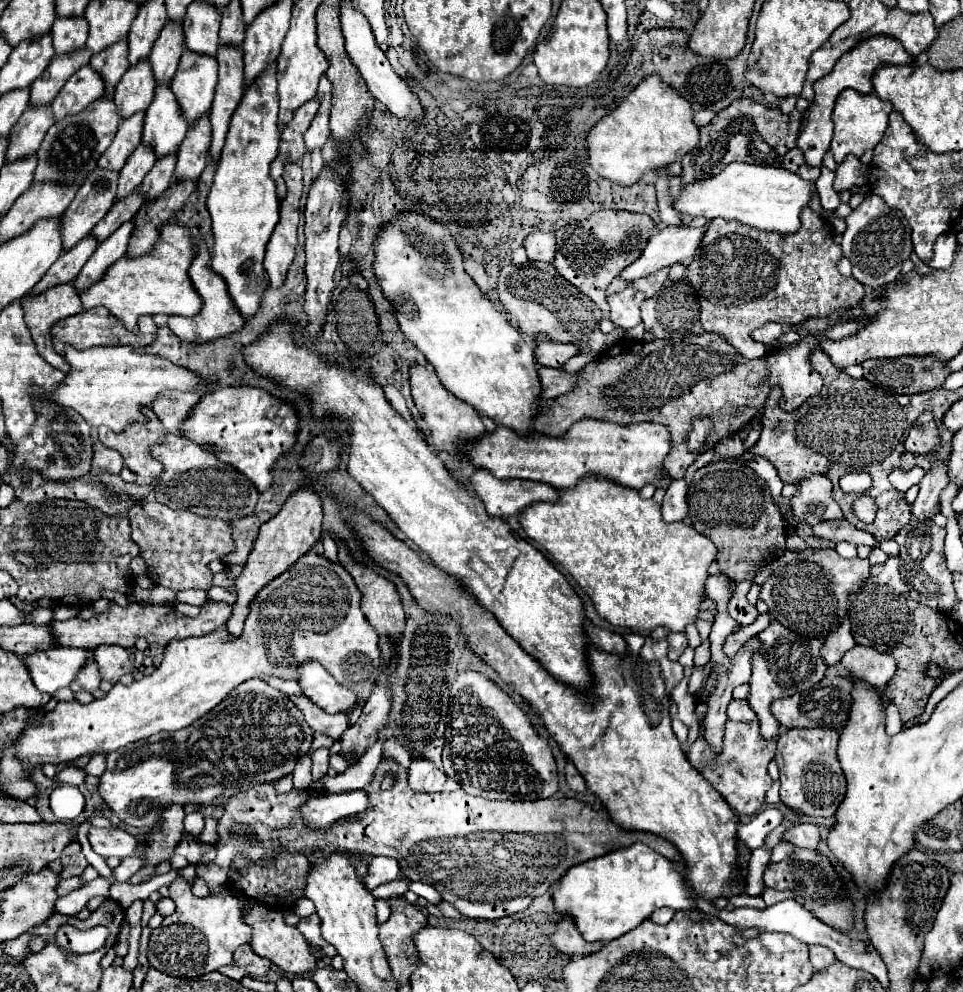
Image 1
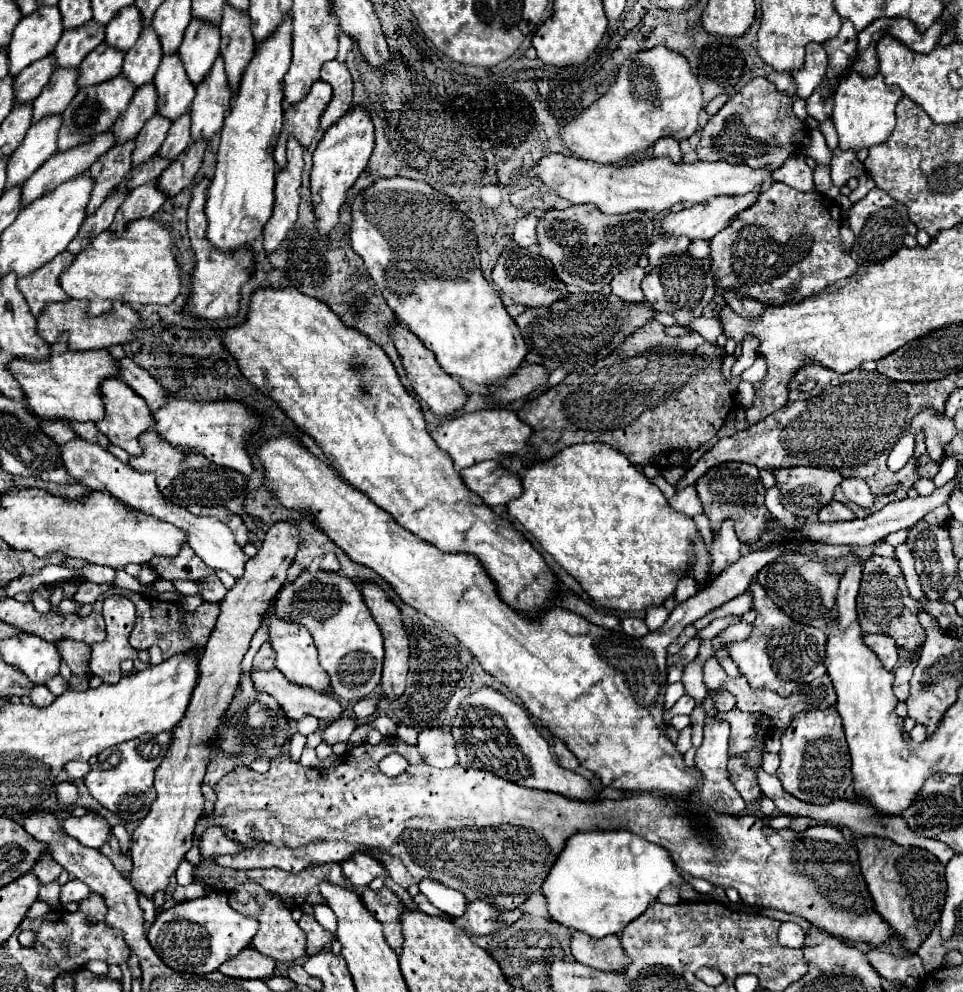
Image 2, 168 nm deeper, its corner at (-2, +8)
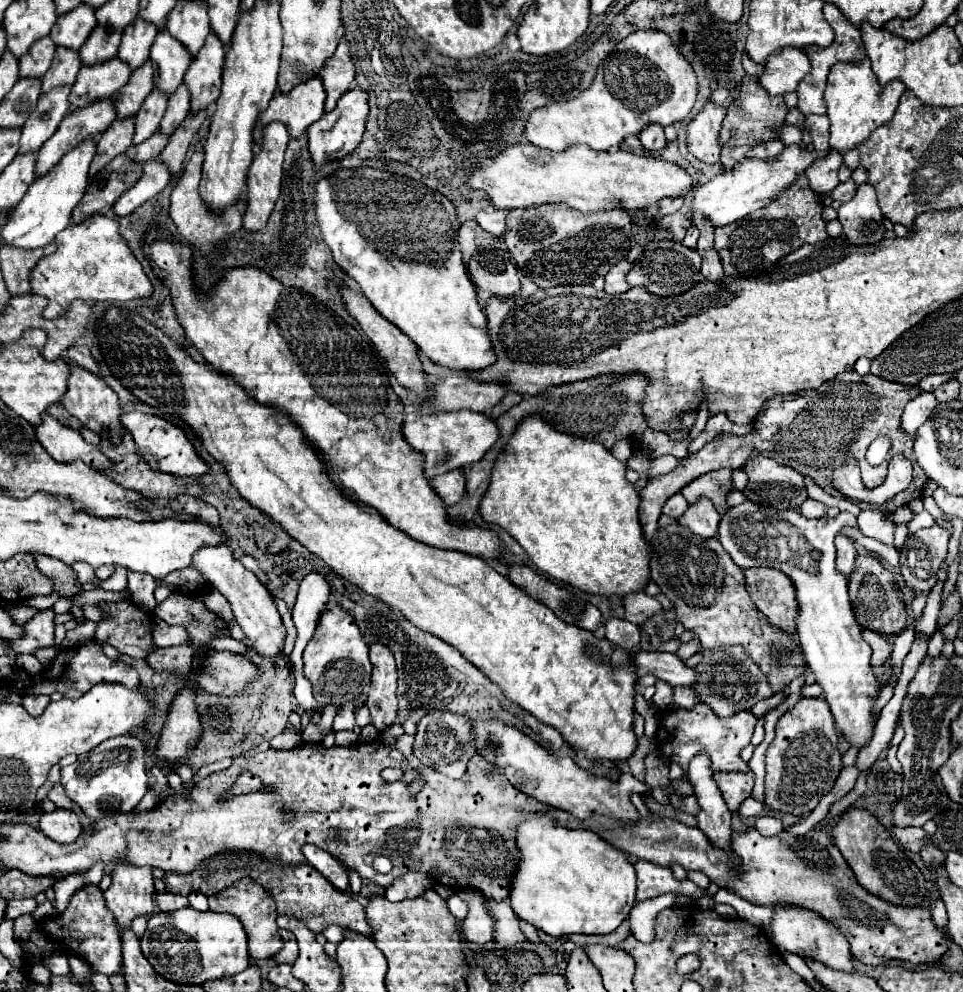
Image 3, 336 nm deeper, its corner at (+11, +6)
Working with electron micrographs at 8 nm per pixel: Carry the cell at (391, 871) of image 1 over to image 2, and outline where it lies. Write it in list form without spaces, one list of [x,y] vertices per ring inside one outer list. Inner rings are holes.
[[[356,853],[352,859],[344,861],[342,871],[344,871],[346,879],[354,887],[366,887],[376,877],[380,877],[380,875],[386,873],[384,865],[382,863],[376,863],[376,857],[370,855],[370,853]]]

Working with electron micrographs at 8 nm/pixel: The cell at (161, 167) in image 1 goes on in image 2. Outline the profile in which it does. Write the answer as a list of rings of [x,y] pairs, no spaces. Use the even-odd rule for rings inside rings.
[[[184,113],[180,119],[176,119],[158,151],[158,157],[164,157],[168,161],[176,161],[176,157],[190,145],[190,115]]]

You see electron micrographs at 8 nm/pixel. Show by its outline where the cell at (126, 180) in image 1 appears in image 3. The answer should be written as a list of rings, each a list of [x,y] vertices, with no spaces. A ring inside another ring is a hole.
[[[153,89],[151,95],[147,95],[143,107],[135,115],[133,143],[141,143],[141,141],[149,139],[159,129],[159,123],[165,115],[167,99],[169,99],[169,95],[163,95],[163,91],[159,91],[159,89]]]

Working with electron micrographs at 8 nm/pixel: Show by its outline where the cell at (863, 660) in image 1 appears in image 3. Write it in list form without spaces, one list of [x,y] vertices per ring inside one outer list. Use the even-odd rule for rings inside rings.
[[[863,631],[863,637],[865,637],[865,641],[871,645],[871,649],[873,649],[873,655],[871,655],[871,665],[873,667],[879,667],[879,665],[883,665],[887,659],[889,659],[889,655],[891,655],[891,651],[893,651],[893,645],[883,637],[883,635],[879,635],[879,633],[875,633],[875,631]]]

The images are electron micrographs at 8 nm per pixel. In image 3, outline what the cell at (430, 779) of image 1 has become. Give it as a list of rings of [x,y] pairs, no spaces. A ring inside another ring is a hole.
[[[437,709],[427,713],[417,727],[415,735],[415,757],[429,767],[439,769],[441,773],[449,775],[451,779],[461,779],[467,773],[467,763],[475,755],[475,731],[473,721],[465,715],[455,715],[447,709]]]

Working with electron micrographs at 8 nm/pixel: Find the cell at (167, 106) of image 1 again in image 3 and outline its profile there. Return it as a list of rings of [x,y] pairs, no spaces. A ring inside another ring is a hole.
[[[159,31],[151,47],[151,61],[155,67],[155,87],[165,93],[175,93],[183,83],[183,75],[191,63],[191,55],[177,39],[171,39],[167,31]]]

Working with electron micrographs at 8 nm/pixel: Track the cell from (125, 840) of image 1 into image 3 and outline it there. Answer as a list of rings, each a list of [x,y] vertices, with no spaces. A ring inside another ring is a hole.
[[[55,809],[53,813],[41,815],[39,829],[57,843],[73,843],[81,833],[81,823],[73,811]]]

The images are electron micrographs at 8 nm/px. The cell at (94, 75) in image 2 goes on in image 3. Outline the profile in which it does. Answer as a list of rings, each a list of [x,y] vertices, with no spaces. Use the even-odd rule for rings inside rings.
[[[95,27],[91,31],[87,43],[79,49],[83,65],[97,65],[105,59],[111,59],[117,55],[117,47],[121,43],[121,33],[119,31],[107,31],[107,27]]]

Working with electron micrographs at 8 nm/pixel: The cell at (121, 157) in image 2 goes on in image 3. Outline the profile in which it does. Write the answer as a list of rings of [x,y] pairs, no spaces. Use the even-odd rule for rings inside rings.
[[[115,119],[111,127],[99,137],[97,141],[97,153],[91,161],[91,171],[89,175],[93,177],[99,169],[103,169],[113,157],[125,153],[133,143],[133,133],[135,133],[135,119]]]

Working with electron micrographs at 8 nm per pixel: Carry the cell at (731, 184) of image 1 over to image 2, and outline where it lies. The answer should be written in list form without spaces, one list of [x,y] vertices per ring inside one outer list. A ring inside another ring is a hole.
[[[552,153],[542,157],[542,161],[534,165],[530,175],[536,175],[560,197],[576,205],[592,203],[604,213],[630,213],[630,211],[662,213],[680,201],[690,201],[692,205],[696,205],[720,195],[736,197],[744,193],[760,193],[764,183],[772,181],[772,173],[774,171],[770,167],[754,169],[750,165],[732,165],[726,161],[672,163],[666,157],[660,157],[660,159],[632,161],[620,167],[620,165],[598,165],[584,159]]]

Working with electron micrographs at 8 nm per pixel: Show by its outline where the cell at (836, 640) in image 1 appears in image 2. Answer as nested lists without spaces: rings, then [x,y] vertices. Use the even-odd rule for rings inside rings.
[[[852,565],[846,569],[846,573],[840,579],[838,587],[838,629],[848,629],[856,621],[856,595],[858,595],[858,585],[862,577],[862,565]]]

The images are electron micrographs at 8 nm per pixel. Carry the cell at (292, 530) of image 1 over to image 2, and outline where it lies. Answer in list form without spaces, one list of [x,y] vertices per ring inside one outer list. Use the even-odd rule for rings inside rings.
[[[276,521],[268,527],[266,537],[254,557],[248,559],[244,567],[244,575],[236,581],[236,585],[222,599],[222,611],[216,623],[216,629],[210,635],[208,645],[200,657],[200,679],[192,693],[188,711],[184,719],[174,727],[172,745],[156,769],[154,789],[156,801],[152,803],[148,815],[132,833],[130,858],[133,863],[131,884],[134,889],[144,891],[146,895],[154,895],[156,889],[166,889],[170,875],[176,871],[178,863],[192,847],[192,833],[198,817],[202,815],[204,797],[200,791],[206,763],[210,757],[210,741],[216,737],[216,727],[220,717],[224,715],[228,703],[240,681],[240,663],[244,653],[248,651],[252,635],[258,631],[264,613],[268,613],[268,605],[280,591],[288,567],[294,563],[294,555],[300,545],[300,525],[292,521]]]

